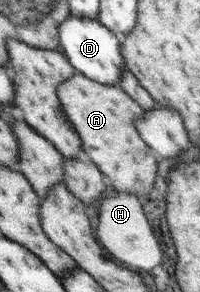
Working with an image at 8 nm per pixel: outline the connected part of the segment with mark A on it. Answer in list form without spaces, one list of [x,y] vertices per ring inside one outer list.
[[[77,71],[73,77],[62,81],[56,92],[66,116],[81,138],[83,151],[89,155],[101,173],[105,173],[105,177],[109,177],[115,191],[125,192],[135,197],[147,196],[155,181],[159,158],[143,142],[136,128],[135,123],[140,120],[144,109],[121,86],[99,83]]]

